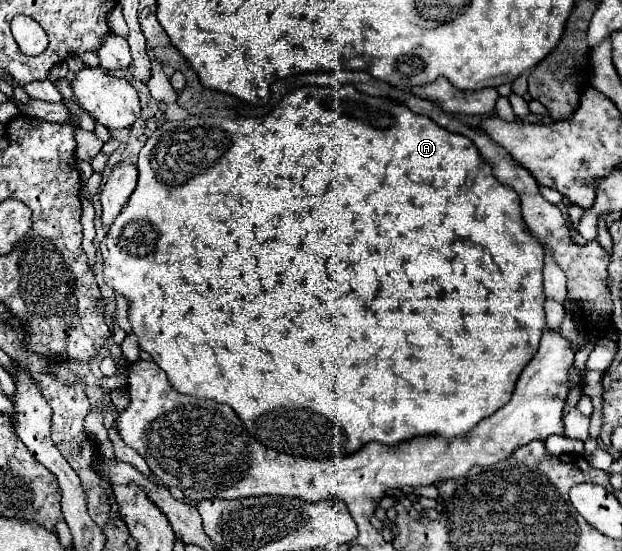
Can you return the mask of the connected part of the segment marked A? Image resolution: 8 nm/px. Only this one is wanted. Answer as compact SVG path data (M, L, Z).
M316 73L292 75L292 77L280 79L278 83L272 85L270 101L262 107L260 117L240 117L240 119L190 117L190 119L184 119L184 121L178 121L178 123L174 123L174 121L164 123L162 127L158 127L148 137L146 145L142 147L142 151L138 155L136 167L138 167L138 185L136 185L134 193L130 195L130 201L126 203L122 213L112 223L108 235L100 243L100 251L102 251L102 259L104 259L104 281L116 293L122 293L128 299L128 303L130 303L128 319L132 323L132 331L138 337L138 345L140 345L140 349L148 351L152 355L152 359L166 371L170 383L180 393L188 393L188 395L194 395L194 397L210 397L214 401L228 403L238 413L238 417L242 419L242 423L250 431L250 435L256 437L260 443L264 443L270 449L276 449L276 451L282 451L282 453L288 453L288 455L294 455L294 457L336 459L336 457L344 457L344 455L358 451L364 443L370 443L370 441L378 441L378 443L384 443L384 445L390 447L390 445L396 445L396 443L402 443L402 441L408 441L408 439L414 439L414 437L424 437L424 435L440 435L444 439L462 437L474 425L478 425L482 419L490 417L494 411L498 411L502 405L506 405L510 401L510 395L514 391L514 385L516 385L522 369L538 351L540 337L546 329L546 317L544 317L546 297L544 297L544 291L542 291L544 249L524 225L522 211L520 211L520 199L518 199L516 191L498 183L498 179L492 173L492 167L485 159L482 159L480 151L474 147L474 143L468 137L464 137L460 133L448 133L448 129L436 125L428 117L420 117L420 115L412 113L402 103L392 103L392 101L382 99L382 97L364 95L358 89L354 89L352 85L330 87L328 81L318 77Z

